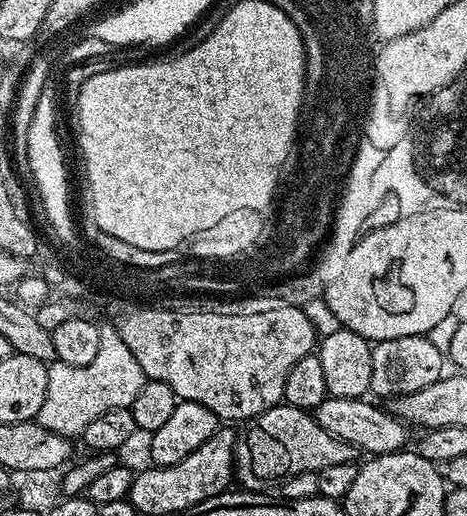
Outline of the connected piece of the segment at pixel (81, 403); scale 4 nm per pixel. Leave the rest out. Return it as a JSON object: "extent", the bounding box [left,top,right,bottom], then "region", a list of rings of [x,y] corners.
{"extent":[36,331,144,439],"region":[[[110,331],[105,334],[100,343],[100,351],[96,351],[96,359],[84,367],[72,367],[61,363],[51,364],[48,368],[48,395],[44,395],[44,407],[40,407],[36,420],[41,423],[47,431],[54,431],[56,435],[64,435],[71,439],[81,438],[84,427],[92,423],[99,415],[104,415],[104,411],[113,409],[129,409],[140,391],[144,374],[140,363],[128,351],[128,343],[118,336],[117,332]]]}

